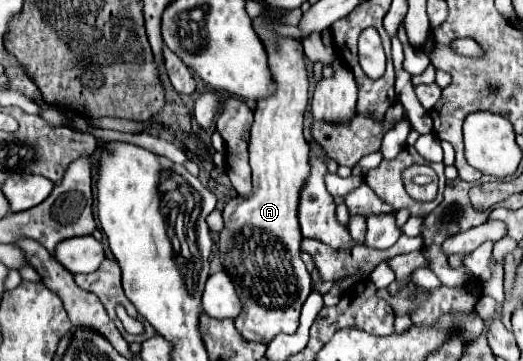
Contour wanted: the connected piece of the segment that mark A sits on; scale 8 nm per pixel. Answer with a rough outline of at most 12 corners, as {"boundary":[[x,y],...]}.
{"boundary":[[254,17],[276,91],[256,103],[252,193],[224,207],[220,261],[268,345],[298,329],[302,43]]}

